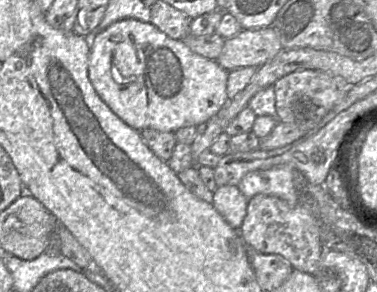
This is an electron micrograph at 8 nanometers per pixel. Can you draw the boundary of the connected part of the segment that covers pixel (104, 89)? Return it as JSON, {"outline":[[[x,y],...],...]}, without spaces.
{"outline":[[[132,18],[117,21],[92,37],[88,76],[97,94],[108,107],[139,132],[151,128],[175,133],[183,127],[197,127],[216,116],[228,101],[228,71],[216,60],[196,54],[183,40],[170,38],[151,22]]]}

